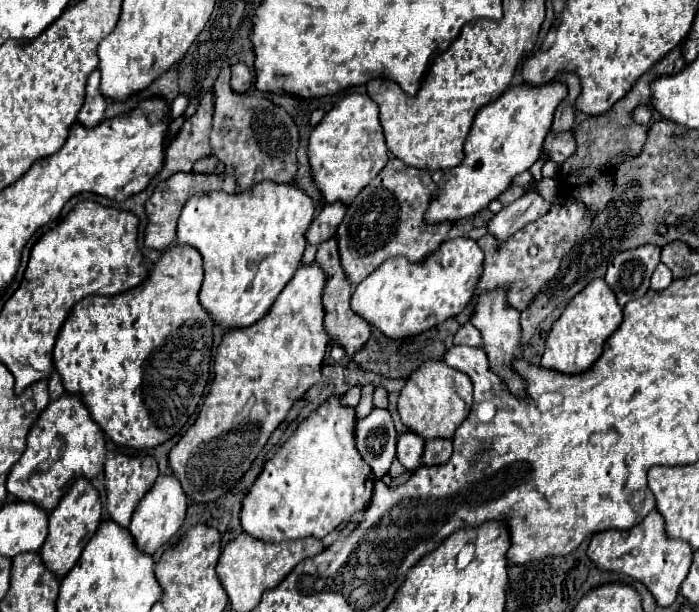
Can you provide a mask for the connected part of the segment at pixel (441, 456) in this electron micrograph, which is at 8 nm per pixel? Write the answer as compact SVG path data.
M448 438L426 440L424 454L422 454L422 464L426 464L426 466L444 464L450 458L450 454L452 454L452 440L448 440Z

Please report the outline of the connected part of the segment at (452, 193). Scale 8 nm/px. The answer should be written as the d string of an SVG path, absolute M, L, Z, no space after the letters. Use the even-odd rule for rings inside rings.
M548 82L544 86L520 84L508 88L500 98L482 106L464 144L466 156L460 166L444 174L426 220L432 224L442 220L460 220L484 210L494 198L498 198L516 174L526 172L540 158L542 142L550 132L554 110L566 94L568 86L562 82Z

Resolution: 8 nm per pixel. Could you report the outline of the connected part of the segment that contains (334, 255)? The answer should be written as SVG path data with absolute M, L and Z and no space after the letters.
M328 238L324 242L318 244L318 252L316 252L316 264L326 272L328 280L326 280L326 288L324 288L324 308L326 308L326 318L324 318L324 326L328 328L328 334L334 342L342 344L348 352L348 356L352 356L354 352L358 352L370 338L370 324L354 314L354 310L350 308L350 296L354 286L348 284L348 278L344 278L344 270L340 266L340 254L338 254L338 246L336 246L336 238Z

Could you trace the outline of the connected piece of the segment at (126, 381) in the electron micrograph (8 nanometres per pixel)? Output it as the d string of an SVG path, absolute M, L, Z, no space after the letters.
M168 246L146 280L116 296L86 296L66 318L54 346L54 366L68 394L78 394L98 426L116 444L154 448L178 434L206 390L212 358L212 318L200 306L202 256L192 246Z

